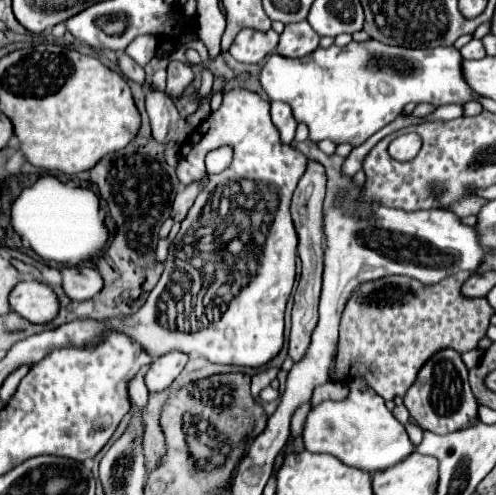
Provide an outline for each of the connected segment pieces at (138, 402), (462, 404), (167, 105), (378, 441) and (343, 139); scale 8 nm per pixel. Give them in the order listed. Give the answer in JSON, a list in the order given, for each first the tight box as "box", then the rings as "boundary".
[{"box":[129,367,149,409],"boundary":[[[143,367],[139,371],[139,375],[129,383],[129,399],[131,399],[131,405],[135,405],[139,409],[147,405],[147,395],[149,395],[149,391],[147,391],[147,387],[143,383],[143,375],[145,373],[147,373],[147,367]]]},{"box":[403,349,479,435],"boundary":[[[441,349],[419,371],[415,383],[403,397],[411,417],[425,429],[437,435],[445,435],[463,429],[471,419],[479,417],[479,403],[469,385],[469,369],[463,363],[459,351]]]},{"box":[143,83,193,143],"boundary":[[[145,83],[143,91],[153,137],[159,143],[183,143],[191,135],[193,127],[187,125],[185,119],[179,115],[175,101],[167,97],[165,91],[151,89],[151,83]]]},{"box":[303,379,415,473],"boundary":[[[363,379],[349,383],[349,395],[343,401],[323,401],[311,409],[303,429],[305,449],[311,453],[327,453],[343,463],[375,473],[377,469],[389,469],[409,457],[415,451],[405,427],[385,407],[385,399],[367,387]]]},{"box":[261,39,479,147],"boundary":[[[375,39],[367,41],[351,41],[345,47],[331,45],[327,49],[319,47],[315,53],[309,53],[301,59],[279,57],[279,53],[271,53],[267,57],[265,67],[261,69],[261,87],[265,89],[271,101],[283,101],[291,107],[293,117],[301,123],[309,125],[309,139],[321,141],[331,139],[333,143],[349,143],[353,147],[367,141],[373,133],[389,125],[407,103],[431,103],[435,107],[457,103],[463,105],[467,101],[479,99],[477,93],[471,93],[467,81],[463,81],[463,69],[459,65],[463,57],[459,49],[451,47],[435,47],[435,49],[407,49],[383,45]]]}]

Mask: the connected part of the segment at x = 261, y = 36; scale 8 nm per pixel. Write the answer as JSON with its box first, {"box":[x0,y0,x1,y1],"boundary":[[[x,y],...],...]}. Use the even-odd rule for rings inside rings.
{"box":[229,28,279,64],"boundary":[[[244,28],[235,37],[229,52],[238,62],[256,64],[276,49],[278,42],[279,34],[273,29],[267,33],[257,33]]]}

